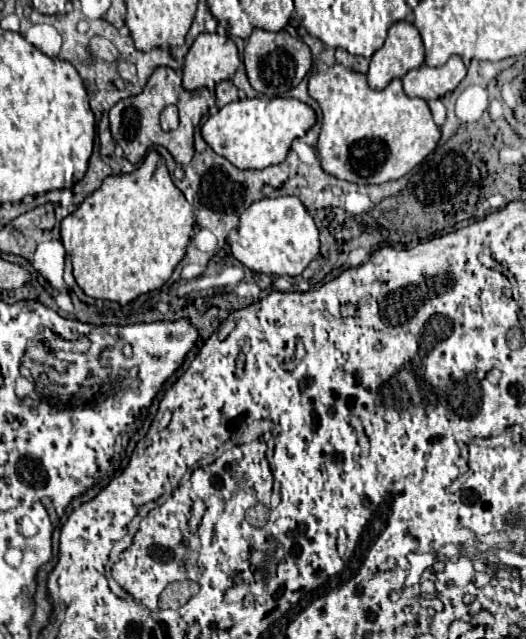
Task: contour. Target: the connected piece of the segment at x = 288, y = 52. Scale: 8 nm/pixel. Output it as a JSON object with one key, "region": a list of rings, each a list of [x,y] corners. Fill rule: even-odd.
{"region":[[[254,29],[252,35],[246,39],[244,65],[246,65],[250,85],[258,93],[266,97],[282,97],[292,87],[296,87],[306,77],[306,73],[312,69],[312,53],[306,43],[302,43],[300,39],[294,39],[286,31],[270,33],[270,31]]]}

